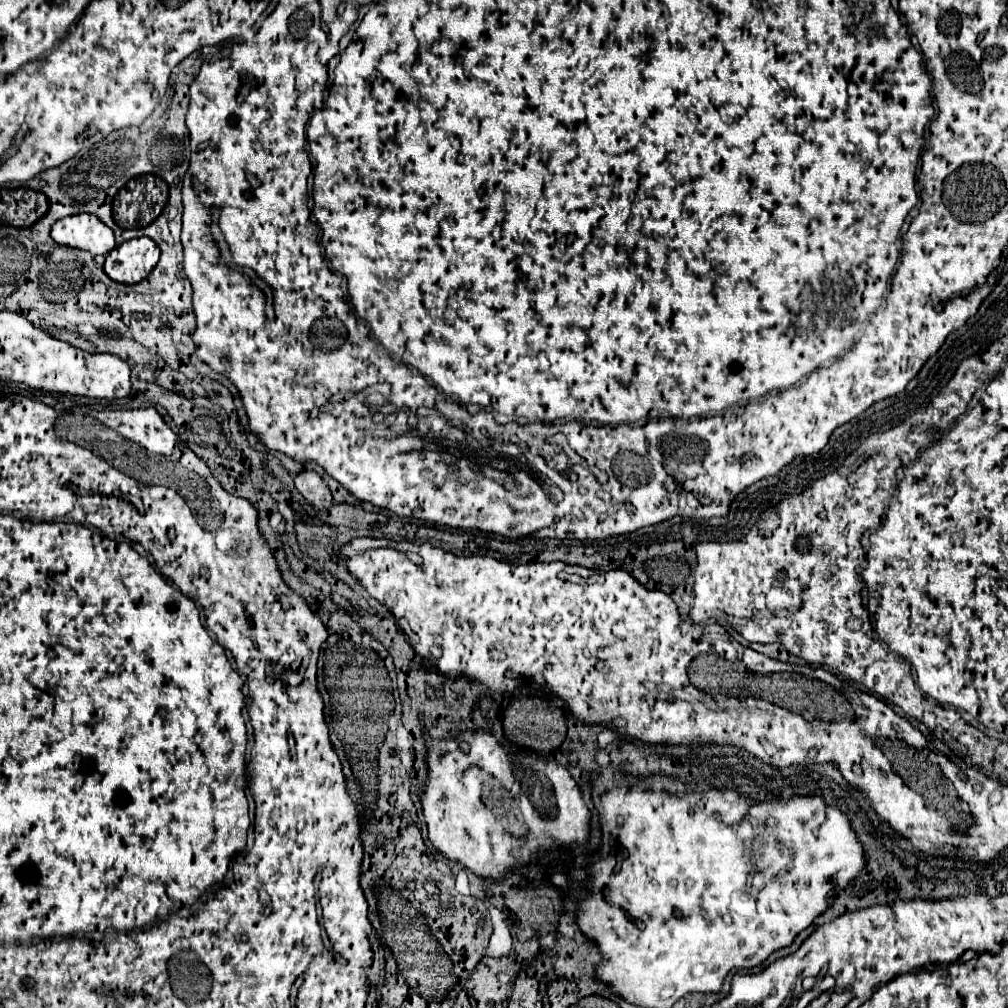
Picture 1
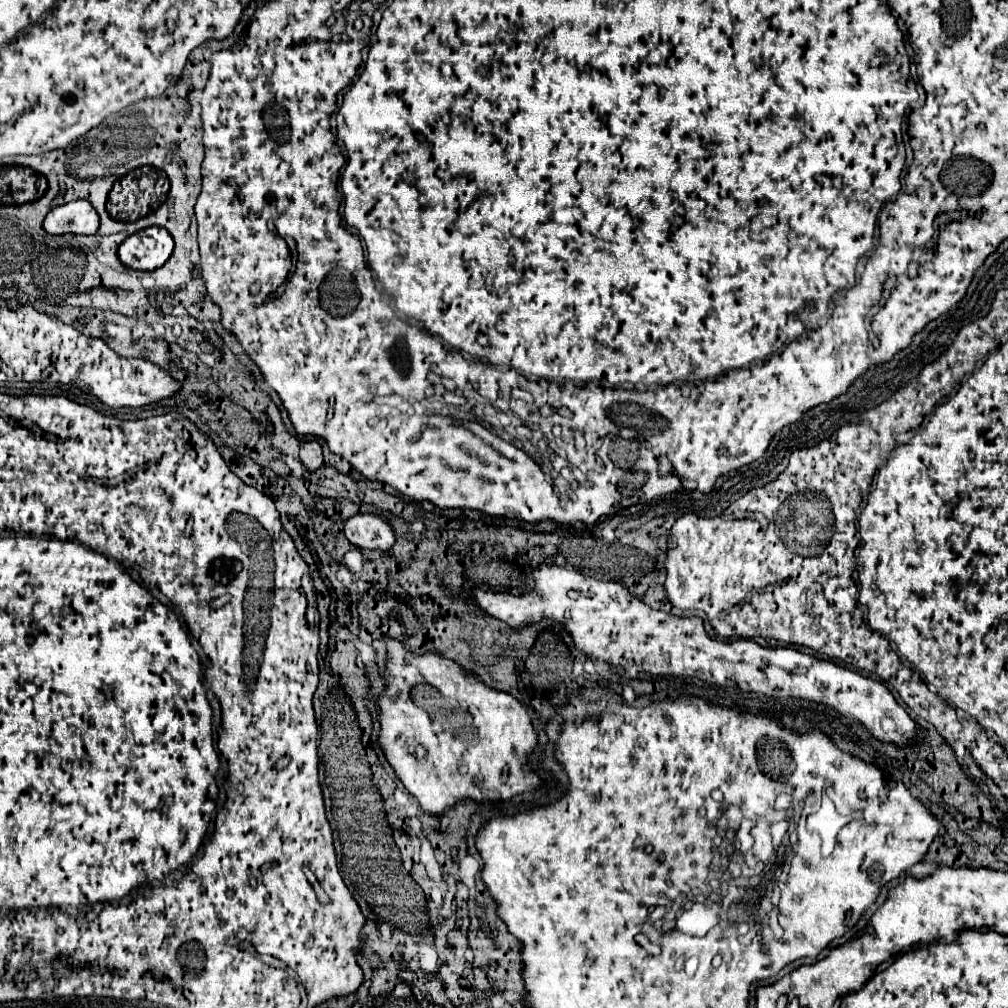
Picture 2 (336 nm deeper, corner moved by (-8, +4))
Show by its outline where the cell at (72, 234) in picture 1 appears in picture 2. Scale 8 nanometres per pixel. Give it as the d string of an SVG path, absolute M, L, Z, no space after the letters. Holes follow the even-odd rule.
M84 199L54 207L44 219L44 229L52 235L62 235L62 233L94 235L98 231L98 225L100 225L98 213Z

